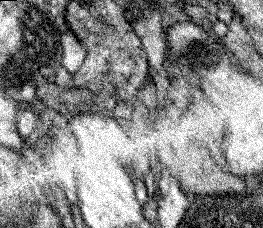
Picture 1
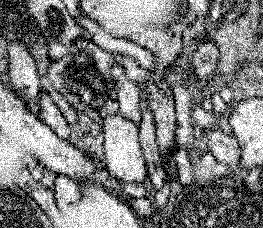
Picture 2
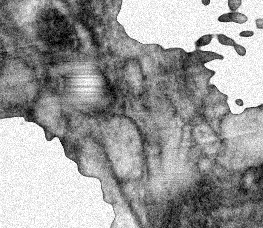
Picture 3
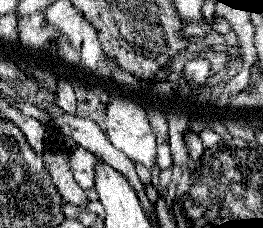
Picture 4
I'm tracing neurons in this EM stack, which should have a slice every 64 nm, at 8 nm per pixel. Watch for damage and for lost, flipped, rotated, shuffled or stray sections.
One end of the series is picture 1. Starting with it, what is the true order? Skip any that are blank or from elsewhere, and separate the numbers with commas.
1, 3, 2, 4

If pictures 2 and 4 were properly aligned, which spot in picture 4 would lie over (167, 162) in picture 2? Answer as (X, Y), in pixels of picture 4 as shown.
(173, 136)

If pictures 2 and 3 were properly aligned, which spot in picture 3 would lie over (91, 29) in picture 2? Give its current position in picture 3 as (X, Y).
(100, 30)

